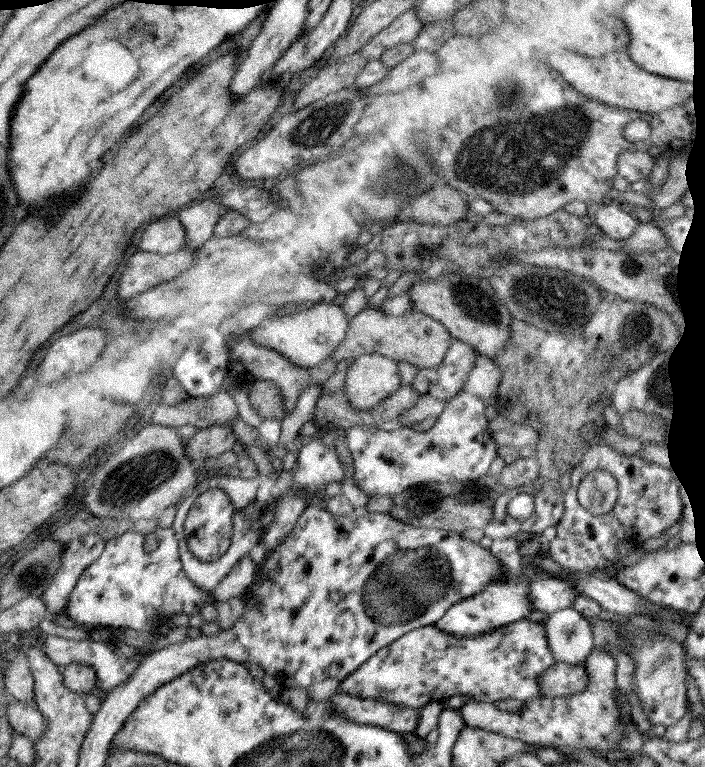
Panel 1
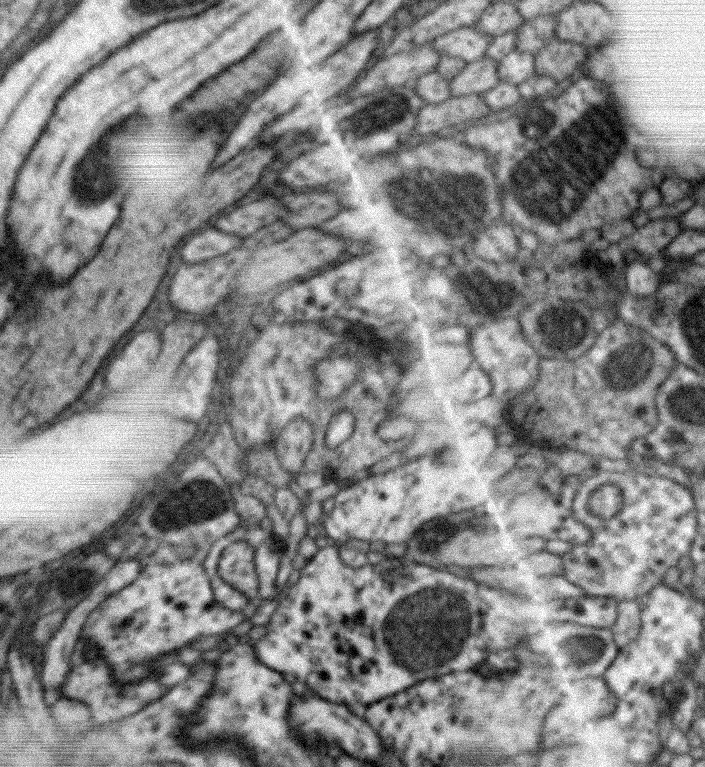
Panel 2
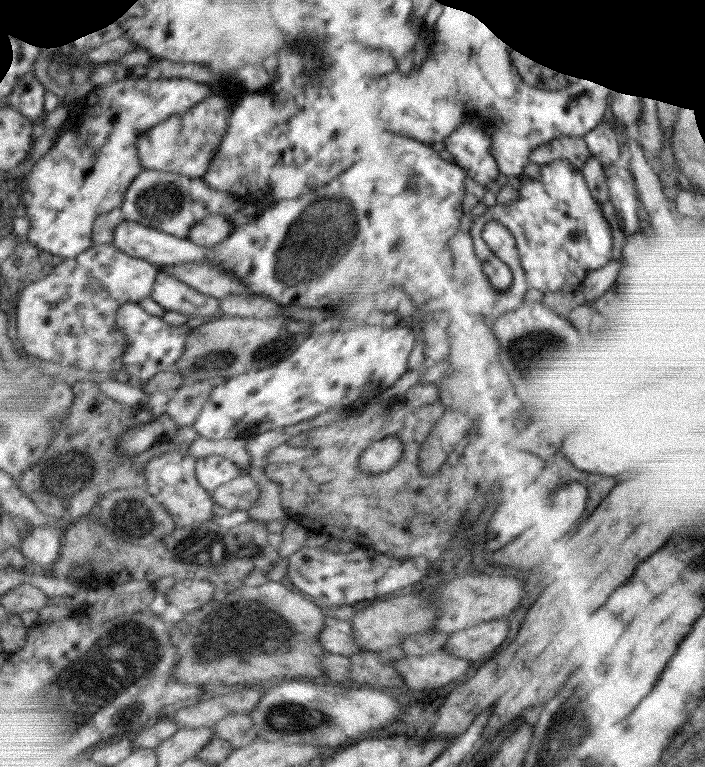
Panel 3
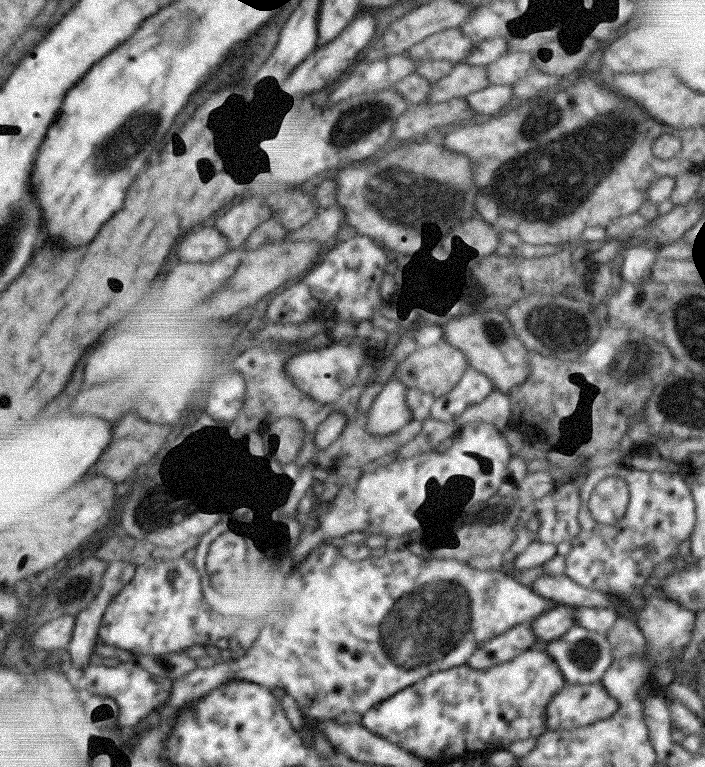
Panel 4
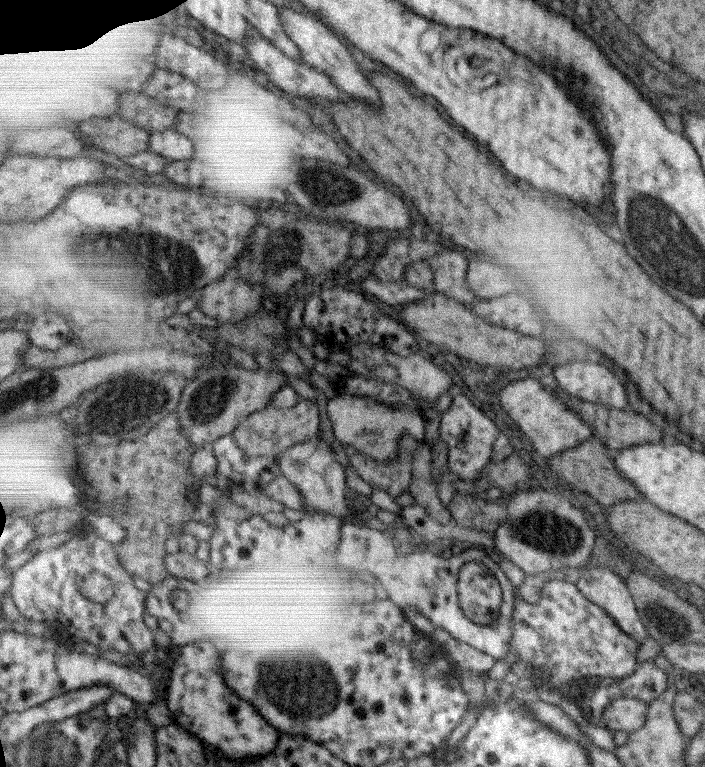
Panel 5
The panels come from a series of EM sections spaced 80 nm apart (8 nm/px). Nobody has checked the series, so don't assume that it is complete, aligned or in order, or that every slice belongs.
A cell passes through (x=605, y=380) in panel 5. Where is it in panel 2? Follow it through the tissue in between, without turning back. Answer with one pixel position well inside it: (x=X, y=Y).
(x=137, y=359)

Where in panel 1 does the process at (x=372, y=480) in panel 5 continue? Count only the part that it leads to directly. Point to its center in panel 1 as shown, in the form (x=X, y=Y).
(x=249, y=362)

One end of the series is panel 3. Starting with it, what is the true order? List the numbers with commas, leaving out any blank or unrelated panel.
3, 2, 4, 1, 5

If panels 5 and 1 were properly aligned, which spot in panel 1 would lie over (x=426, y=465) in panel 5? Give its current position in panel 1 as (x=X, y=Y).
(x=253, y=382)

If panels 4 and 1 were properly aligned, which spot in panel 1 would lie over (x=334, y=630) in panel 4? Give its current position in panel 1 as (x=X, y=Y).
(x=315, y=595)

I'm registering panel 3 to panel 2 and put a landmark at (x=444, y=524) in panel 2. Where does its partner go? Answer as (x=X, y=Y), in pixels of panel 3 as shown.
(x=263, y=360)

